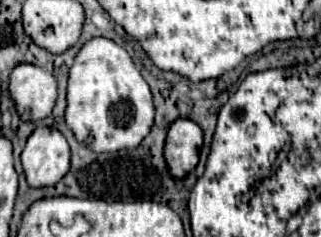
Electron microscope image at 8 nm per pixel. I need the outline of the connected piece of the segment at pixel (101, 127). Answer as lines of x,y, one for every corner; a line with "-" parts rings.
95,37
87,41
81,51
75,57
73,67
69,69
69,83
67,83
67,109
65,109
65,121
67,127
75,133
75,139
93,149
95,153
113,153
121,149
135,149
151,131
155,117
153,107
153,95
137,67
133,65
131,57
123,47
113,43
105,37

